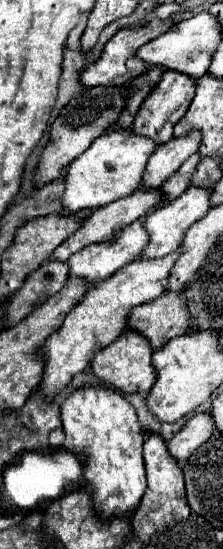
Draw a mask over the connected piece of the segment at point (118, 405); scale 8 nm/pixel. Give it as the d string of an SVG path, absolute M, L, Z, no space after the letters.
M83 386L71 392L61 404L61 420L65 428L63 448L87 456L85 480L91 486L89 492L95 502L95 512L103 518L111 518L137 508L147 488L141 454L145 432L137 422L135 408L125 400L125 396L103 386Z

